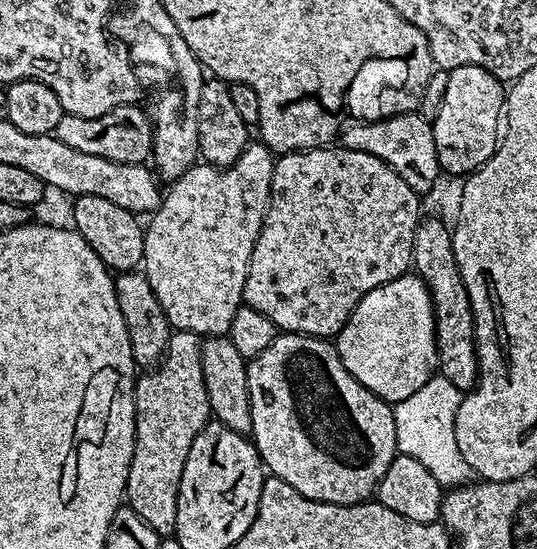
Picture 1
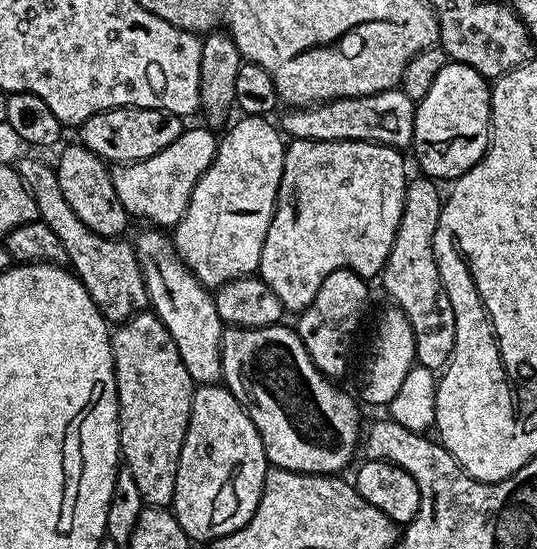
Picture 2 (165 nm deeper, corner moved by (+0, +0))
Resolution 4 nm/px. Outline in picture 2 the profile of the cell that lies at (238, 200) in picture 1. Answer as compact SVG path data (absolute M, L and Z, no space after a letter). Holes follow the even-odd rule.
M245 115L239 119L223 133L225 136L219 137L214 162L198 178L194 194L190 194L190 206L186 206L186 214L171 233L184 265L205 286L219 286L240 276L253 275L259 269L262 246L276 209L285 137L277 125L276 129L271 124L271 119Z

